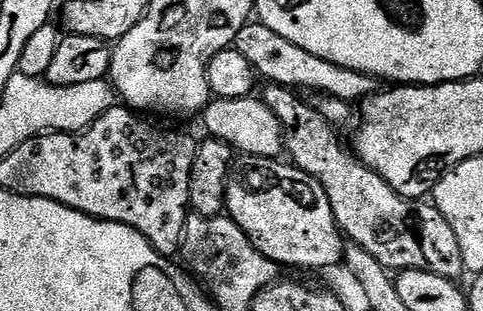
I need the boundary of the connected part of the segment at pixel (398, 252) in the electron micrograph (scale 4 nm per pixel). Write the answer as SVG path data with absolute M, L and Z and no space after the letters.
M274 84L268 85L266 88L268 90L261 94L261 98L280 121L286 157L301 172L313 176L313 180L317 180L317 184L321 184L321 188L325 188L325 196L329 196L329 204L333 208L333 216L337 220L340 231L354 245L365 248L365 252L369 252L369 256L373 256L373 260L380 262L388 272L428 270L430 274L452 280L458 279L459 273L464 273L465 267L461 248L457 244L457 236L454 234L453 228L449 228L449 220L445 220L445 216L441 216L441 212L434 204L427 200L403 198L393 188L389 188L389 184L385 184L385 180L381 176L377 176L377 172L373 172L364 162L360 162L348 147L347 151L339 143L339 138L335 135L338 134L336 127L330 126L311 107L310 101L303 99L302 102L299 99L302 97L294 89Z

